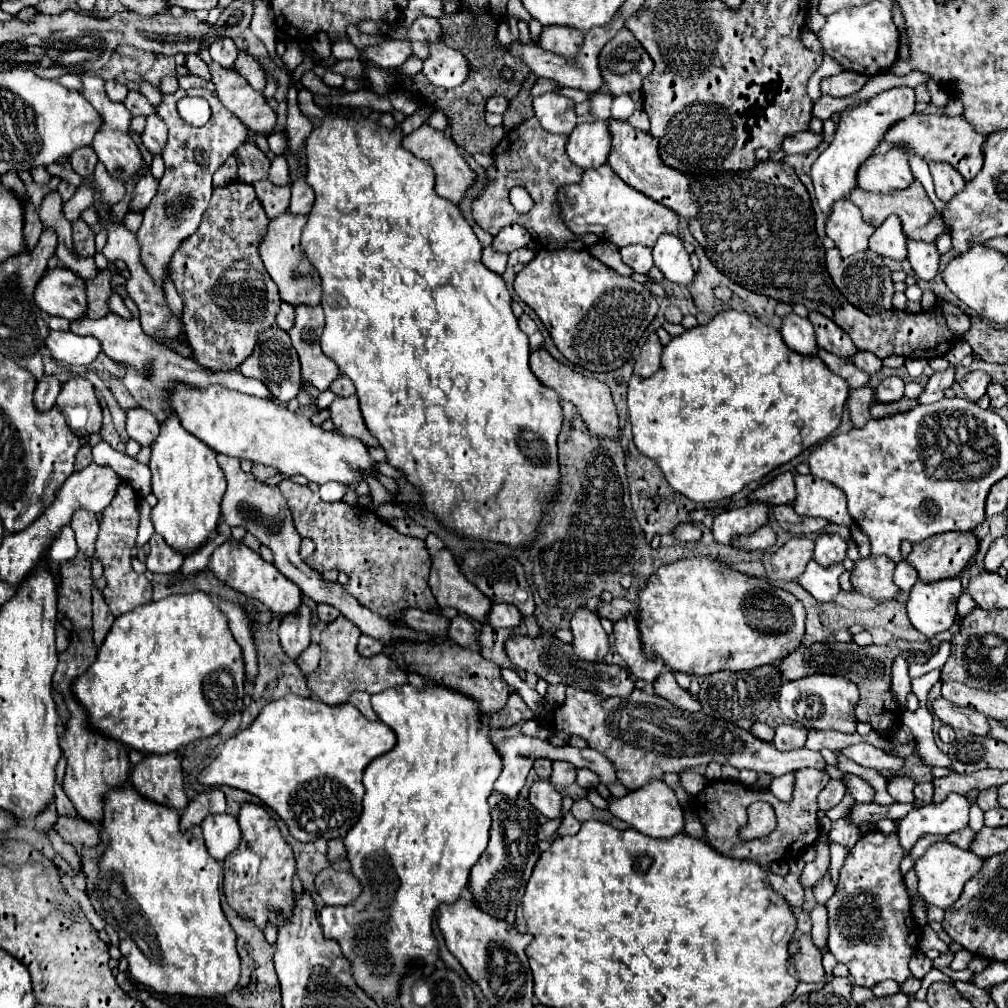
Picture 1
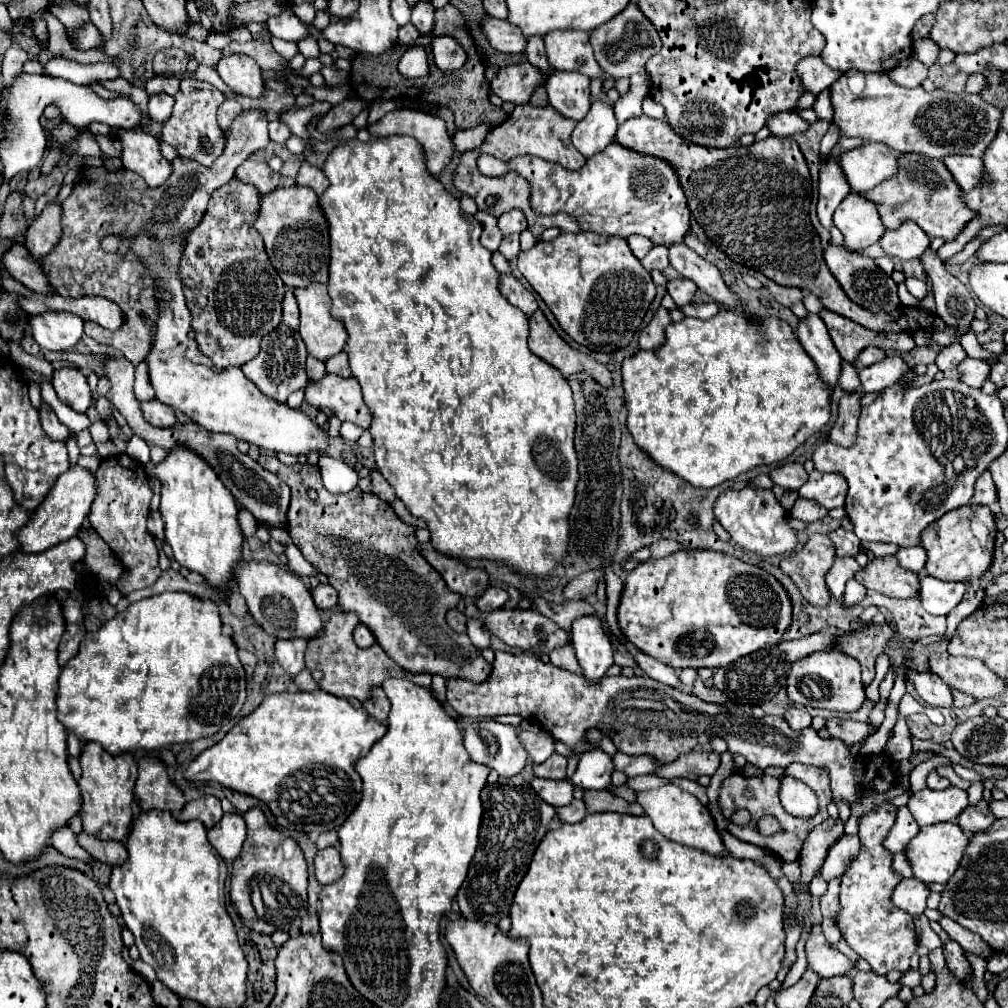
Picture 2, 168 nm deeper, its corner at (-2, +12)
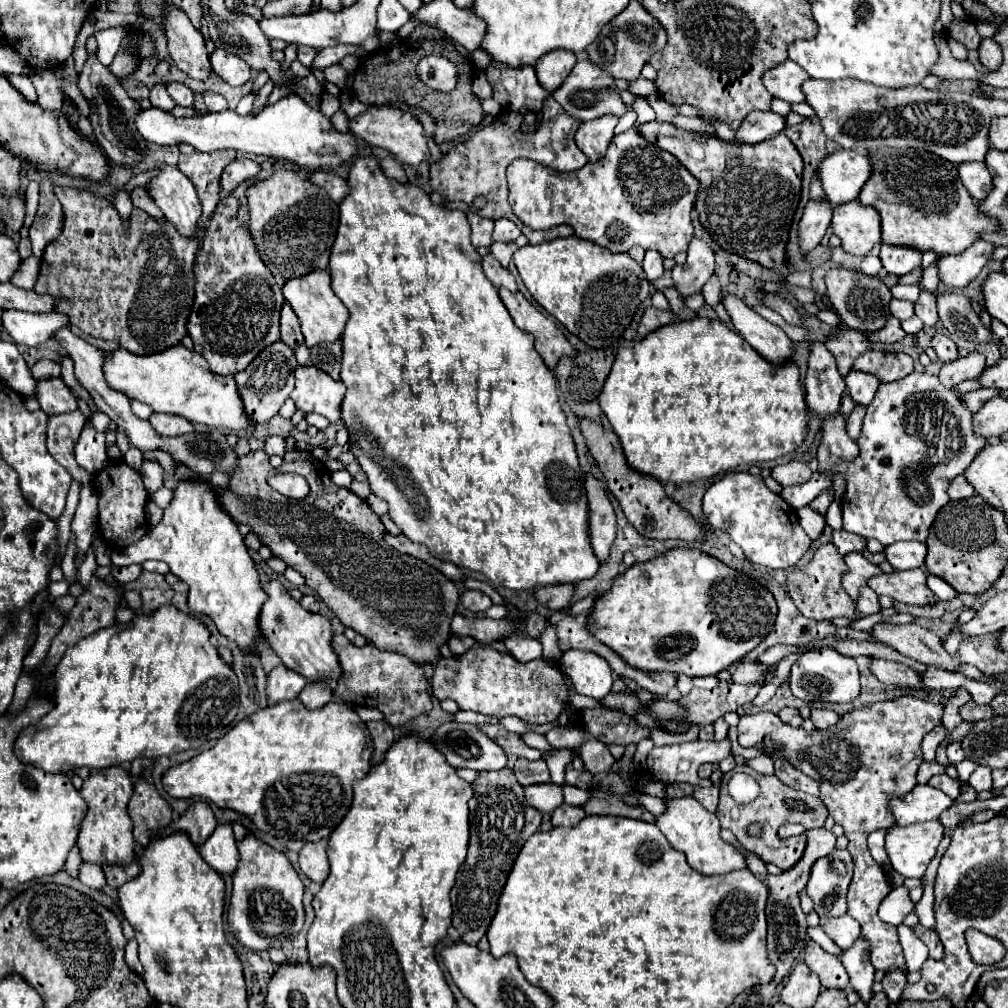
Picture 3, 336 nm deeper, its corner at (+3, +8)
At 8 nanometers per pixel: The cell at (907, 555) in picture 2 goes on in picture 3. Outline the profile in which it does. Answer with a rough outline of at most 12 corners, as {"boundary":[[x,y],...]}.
{"boundary":[[896,542],[886,556],[896,570],[924,566],[924,542]]}

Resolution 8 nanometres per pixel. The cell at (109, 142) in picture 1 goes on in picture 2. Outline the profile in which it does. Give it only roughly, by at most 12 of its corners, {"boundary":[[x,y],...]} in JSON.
{"boundary":[[141,126],[117,130],[121,162],[151,188],[169,178],[159,140]]}

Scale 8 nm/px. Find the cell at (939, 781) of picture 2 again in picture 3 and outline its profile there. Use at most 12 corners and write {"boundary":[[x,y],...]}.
{"boundary":[[936,774],[928,782],[956,800],[962,786],[968,782],[950,778],[948,774]]}

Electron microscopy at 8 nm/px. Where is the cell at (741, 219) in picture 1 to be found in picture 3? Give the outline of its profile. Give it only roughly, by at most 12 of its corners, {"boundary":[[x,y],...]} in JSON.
{"boundary":[[638,126],[700,182],[714,242],[788,274],[802,158],[788,136],[726,142]]}

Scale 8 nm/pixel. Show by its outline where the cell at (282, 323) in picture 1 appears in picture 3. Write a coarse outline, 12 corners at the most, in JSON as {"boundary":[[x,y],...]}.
{"boundary":[[290,304],[280,316],[282,342],[290,348],[304,344],[300,322]]}

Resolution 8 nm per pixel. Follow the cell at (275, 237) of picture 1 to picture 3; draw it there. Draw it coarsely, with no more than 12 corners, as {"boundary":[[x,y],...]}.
{"boundary":[[280,168],[246,190],[278,280],[328,268],[340,208]]}

